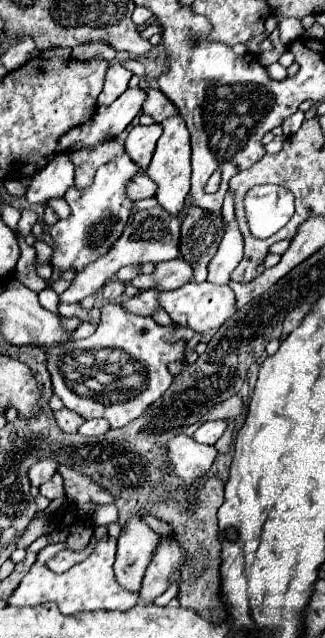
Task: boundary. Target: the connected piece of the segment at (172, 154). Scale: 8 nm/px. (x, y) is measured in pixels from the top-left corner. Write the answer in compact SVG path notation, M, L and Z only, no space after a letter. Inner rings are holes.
M173 116L167 118L163 124L163 134L157 142L157 150L155 156L147 168L147 176L157 184L157 192L155 198L157 202L171 214L171 216L179 216L185 208L185 196L189 192L189 158L191 158L191 146L189 146L189 132L187 126L183 122L181 116Z

